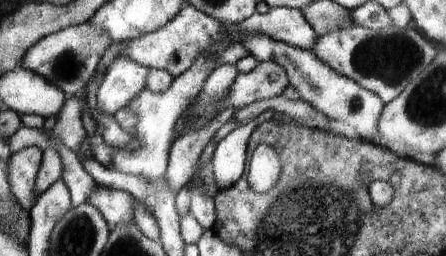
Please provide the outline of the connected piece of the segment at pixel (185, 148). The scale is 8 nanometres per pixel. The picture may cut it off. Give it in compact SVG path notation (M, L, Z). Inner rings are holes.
M232 107L221 109L203 128L178 136L173 142L164 177L167 177L167 183L175 193L190 184L207 143L227 120L233 120L234 111Z

